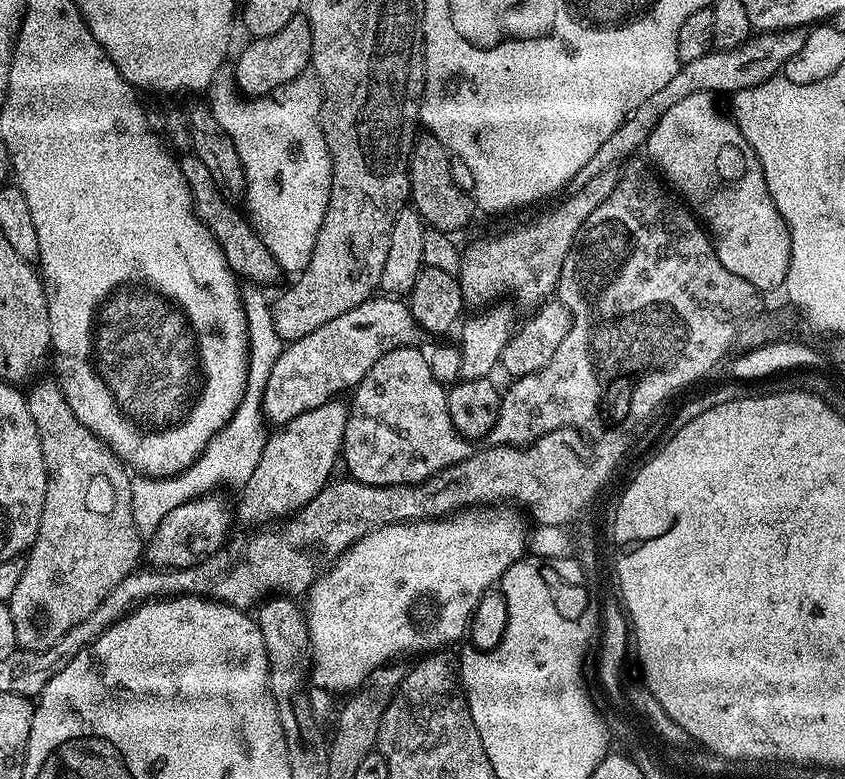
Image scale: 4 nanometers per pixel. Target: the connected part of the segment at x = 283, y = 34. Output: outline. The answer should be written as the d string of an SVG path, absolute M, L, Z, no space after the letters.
M307 15L290 18L278 34L257 36L247 41L249 44L240 52L236 60L234 79L239 91L251 98L269 95L274 89L289 84L303 72L309 71L312 62L312 35Z

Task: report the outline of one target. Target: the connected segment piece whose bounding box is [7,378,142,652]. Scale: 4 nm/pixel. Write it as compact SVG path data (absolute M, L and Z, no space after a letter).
M55 379L38 381L32 389L27 389L26 399L30 418L34 418L34 426L38 426L48 481L38 534L26 553L28 561L23 561L22 578L18 578L18 587L8 599L7 606L10 618L14 618L17 645L25 652L41 652L54 646L54 642L58 642L66 630L78 626L82 618L94 614L102 598L106 598L122 578L137 571L139 564L136 563L142 560L142 537L134 522L129 469L107 444L78 422Z

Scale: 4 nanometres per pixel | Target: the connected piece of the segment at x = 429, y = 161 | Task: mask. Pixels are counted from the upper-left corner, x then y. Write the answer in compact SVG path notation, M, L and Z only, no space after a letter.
M424 134L417 139L412 148L412 161L408 164L410 174L410 197L411 207L416 209L417 214L424 219L425 225L437 228L440 232L457 234L472 220L474 213L474 200L467 191L464 192L456 185L456 176L452 173L453 157L448 148L438 142L429 134Z

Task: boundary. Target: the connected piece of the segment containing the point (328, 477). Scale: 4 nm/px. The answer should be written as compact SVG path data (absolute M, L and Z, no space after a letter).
M334 399L314 410L306 410L294 417L289 424L277 427L269 435L266 450L262 450L262 458L258 458L258 466L254 470L254 474L250 474L248 481L242 485L241 492L244 493L241 494L240 505L236 508L242 523L268 526L271 525L268 524L271 520L280 522L285 518L291 518L297 512L301 512L330 483L333 479L332 470L336 464L338 466L338 461L342 456L344 431L348 421L348 408L340 403L339 399Z

